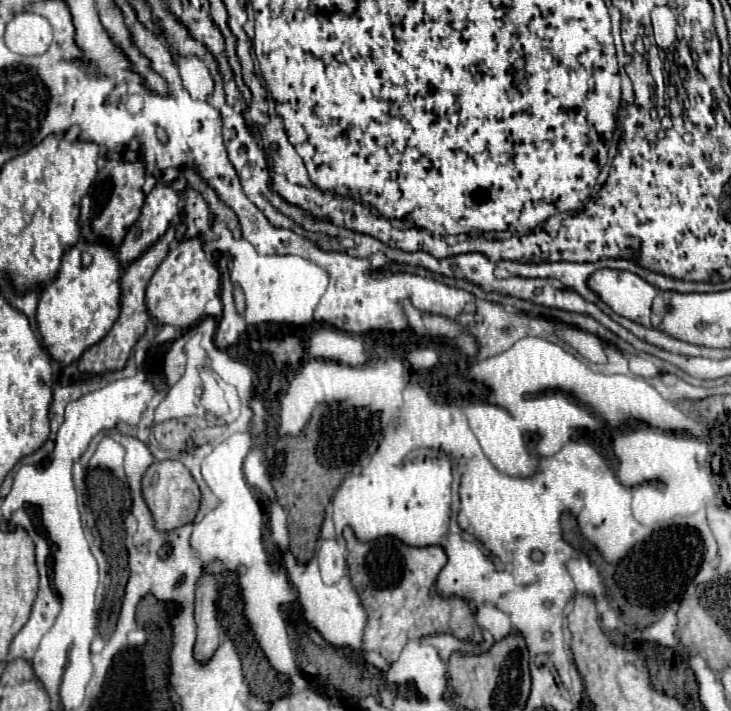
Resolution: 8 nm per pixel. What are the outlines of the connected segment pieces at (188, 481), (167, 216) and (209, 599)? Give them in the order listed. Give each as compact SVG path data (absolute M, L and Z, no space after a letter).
M154 461L142 477L142 497L152 511L158 531L172 531L176 527L194 523L200 507L200 489L190 471L180 461Z
M160 183L152 189L150 195L146 195L140 219L130 227L128 235L118 247L120 263L124 263L124 269L132 261L136 261L144 251L148 251L148 247L152 247L178 219L178 201L180 195L172 187Z
M204 573L198 581L196 603L194 603L194 619L198 627L194 657L198 663L208 663L208 659L220 645L220 625L214 611L214 599L216 599L214 577Z

